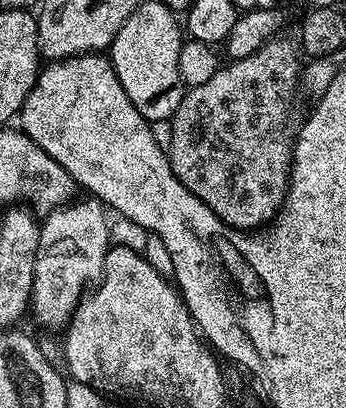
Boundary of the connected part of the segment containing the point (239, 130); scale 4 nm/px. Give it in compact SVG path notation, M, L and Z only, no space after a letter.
M274 37L266 40L258 51L242 59L234 58L230 67L218 66L215 77L210 77L204 85L195 85L186 90L171 120L171 143L167 154L175 177L179 177L181 184L191 193L195 193L195 197L199 197L199 201L203 201L203 205L207 205L207 209L211 209L211 213L218 215L228 227L238 227L240 231L251 231L272 224L273 220L277 218L277 212L285 204L285 196L289 194L289 168L293 166L293 145L295 142L293 106L297 103L297 91L299 95L303 59L294 40L292 43L291 40L283 38Z

